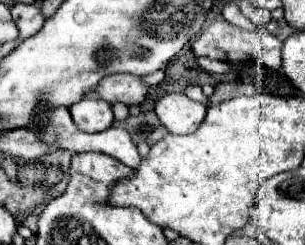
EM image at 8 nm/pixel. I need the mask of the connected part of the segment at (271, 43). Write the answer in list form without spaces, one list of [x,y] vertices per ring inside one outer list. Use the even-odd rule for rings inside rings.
[[[224,19],[212,21],[202,35],[192,43],[192,51],[196,57],[208,57],[208,59],[218,59],[218,61],[230,61],[230,63],[238,63],[238,61],[248,61],[248,59],[256,59],[258,63],[266,65],[272,71],[280,69],[282,63],[282,41],[272,35],[268,29],[260,27],[260,29],[240,29]]]

